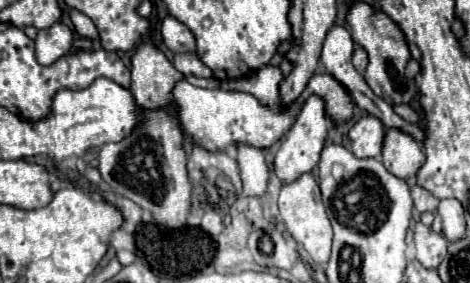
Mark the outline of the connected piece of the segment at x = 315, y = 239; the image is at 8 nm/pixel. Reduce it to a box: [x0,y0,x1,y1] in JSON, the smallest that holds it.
[278,174,332,266]

